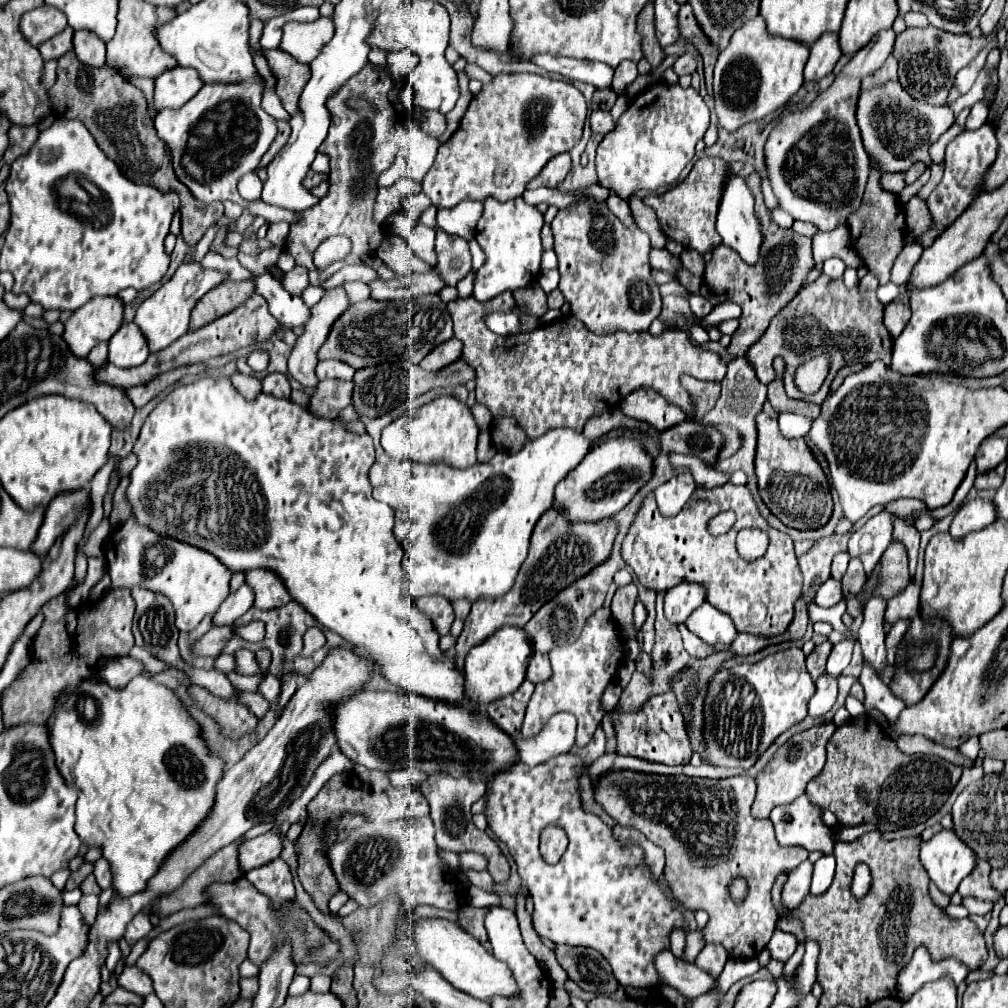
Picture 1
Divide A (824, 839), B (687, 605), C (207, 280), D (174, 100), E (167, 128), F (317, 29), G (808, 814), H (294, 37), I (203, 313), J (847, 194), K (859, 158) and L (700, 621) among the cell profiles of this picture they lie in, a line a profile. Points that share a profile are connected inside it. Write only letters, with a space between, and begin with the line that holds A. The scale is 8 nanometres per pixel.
A G
B
C
D
E
F H
I
J K
L

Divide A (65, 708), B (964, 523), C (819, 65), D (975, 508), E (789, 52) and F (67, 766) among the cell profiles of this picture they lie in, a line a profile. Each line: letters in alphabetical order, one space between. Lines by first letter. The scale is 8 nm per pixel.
A F
B D
C
E

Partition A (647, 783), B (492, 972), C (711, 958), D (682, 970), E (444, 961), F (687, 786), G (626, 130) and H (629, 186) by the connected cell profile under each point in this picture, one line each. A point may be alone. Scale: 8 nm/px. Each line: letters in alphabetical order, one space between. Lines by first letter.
A F
B E
C
D
G H

